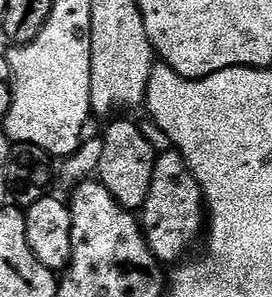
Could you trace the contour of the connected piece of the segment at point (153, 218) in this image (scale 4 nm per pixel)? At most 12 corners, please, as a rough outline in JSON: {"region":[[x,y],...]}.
{"region":[[159,154],[142,232],[179,262],[205,225],[204,193],[183,155]]}

